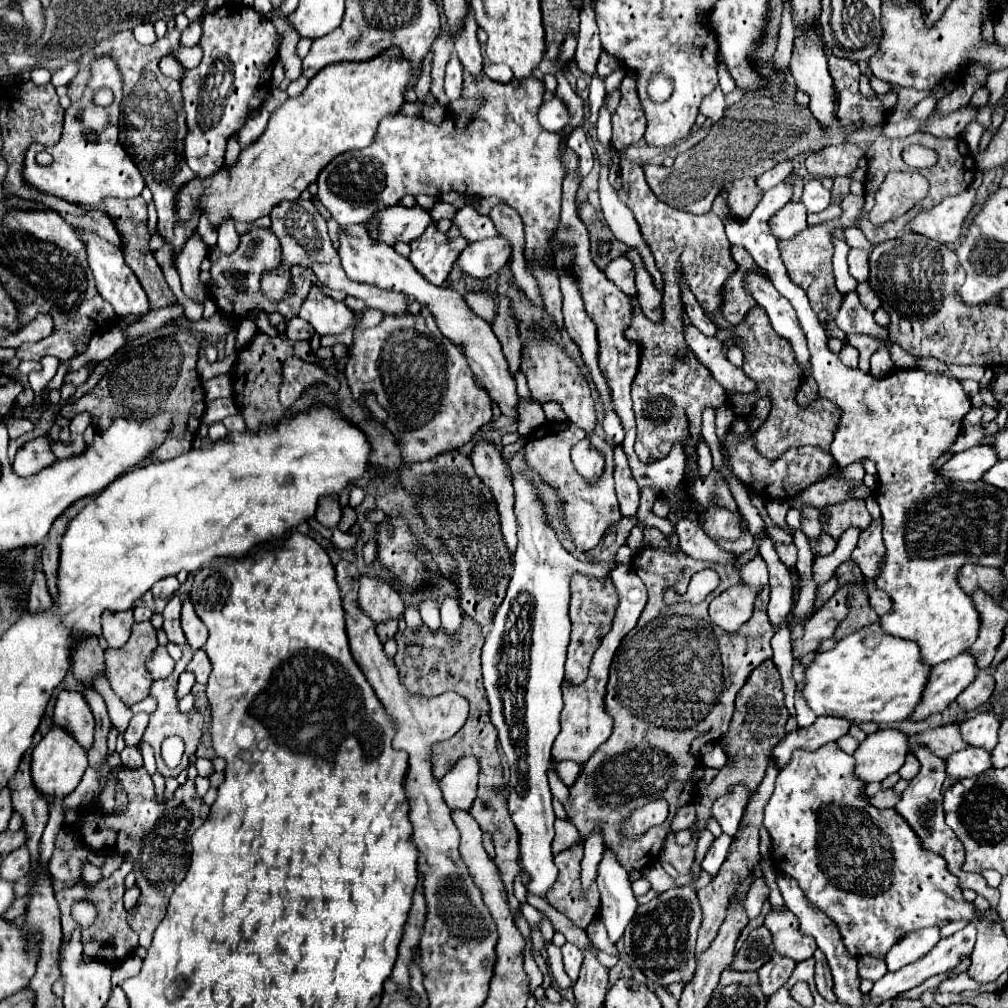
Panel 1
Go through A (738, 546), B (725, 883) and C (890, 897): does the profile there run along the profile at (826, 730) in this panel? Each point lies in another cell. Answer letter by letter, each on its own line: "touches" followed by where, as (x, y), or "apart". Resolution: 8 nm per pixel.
A: apart
B: touches (775, 763)
C: touches (807, 750)

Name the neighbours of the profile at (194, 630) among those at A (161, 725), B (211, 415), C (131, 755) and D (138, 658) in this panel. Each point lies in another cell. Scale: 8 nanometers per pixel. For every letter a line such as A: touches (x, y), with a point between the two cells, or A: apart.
A: touches (189, 645)
B: apart
C: apart
D: apart

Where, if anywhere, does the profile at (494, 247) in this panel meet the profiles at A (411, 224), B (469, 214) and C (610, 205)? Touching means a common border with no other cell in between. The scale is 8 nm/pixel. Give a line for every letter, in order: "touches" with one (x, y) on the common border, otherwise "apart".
A: apart
B: touches (483, 238)
C: apart

